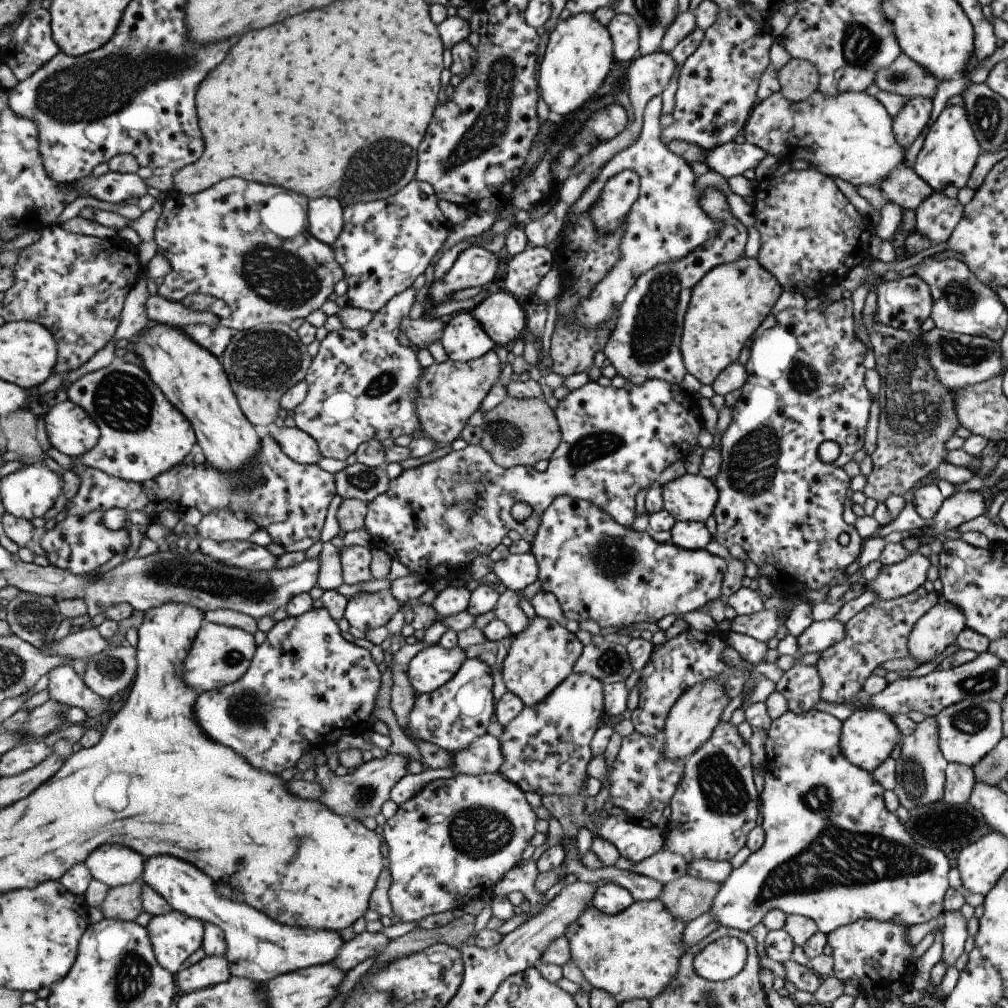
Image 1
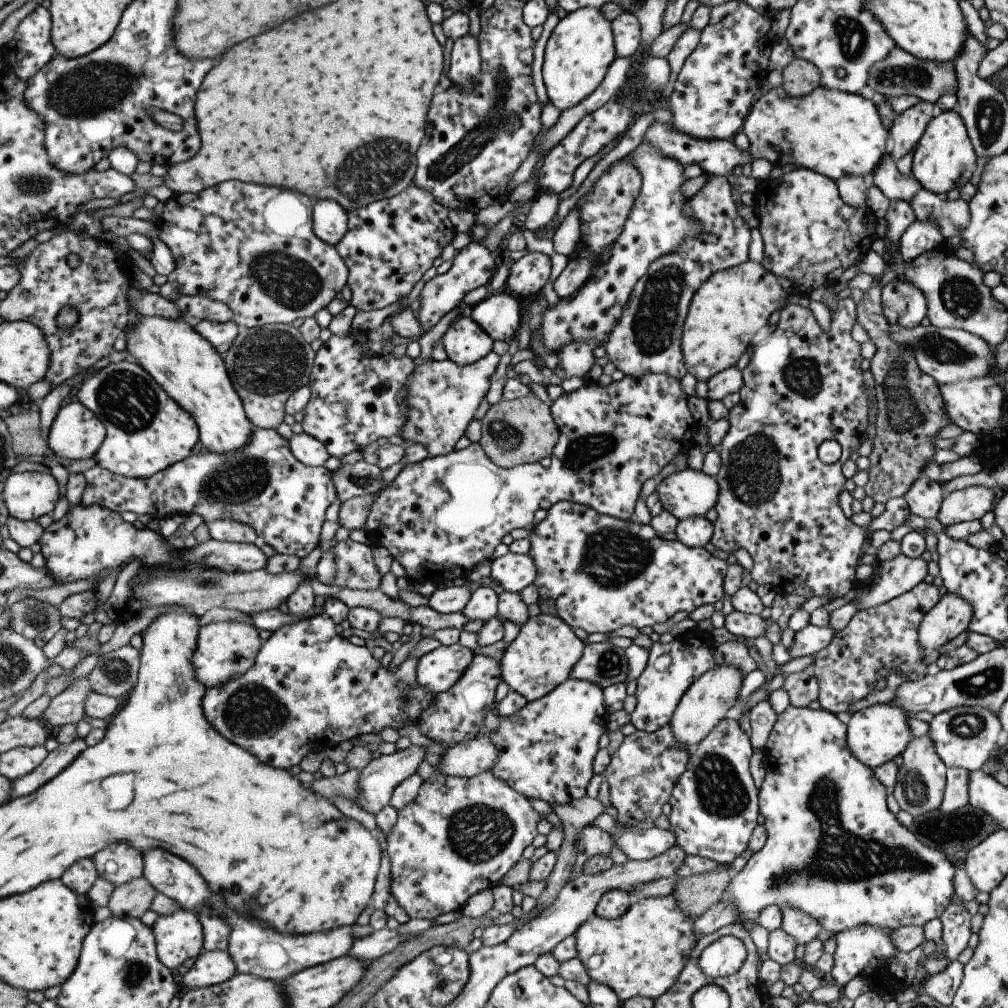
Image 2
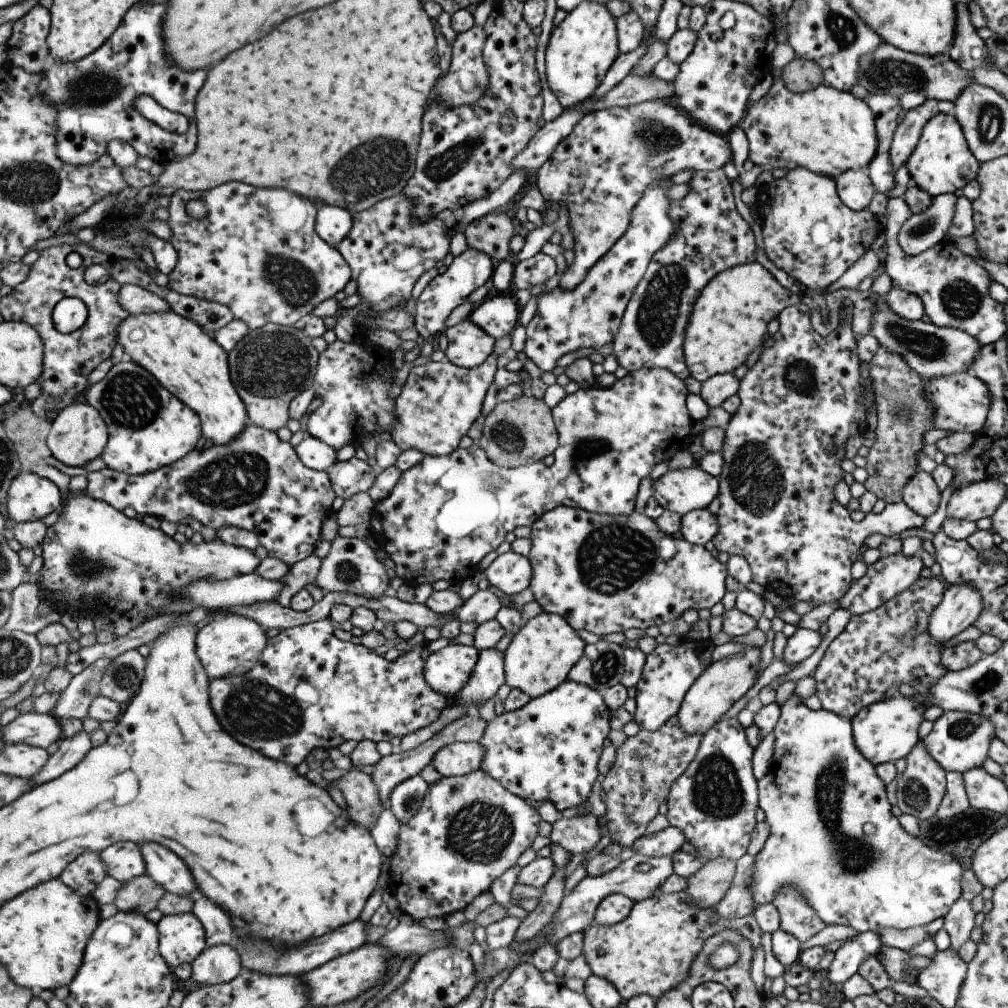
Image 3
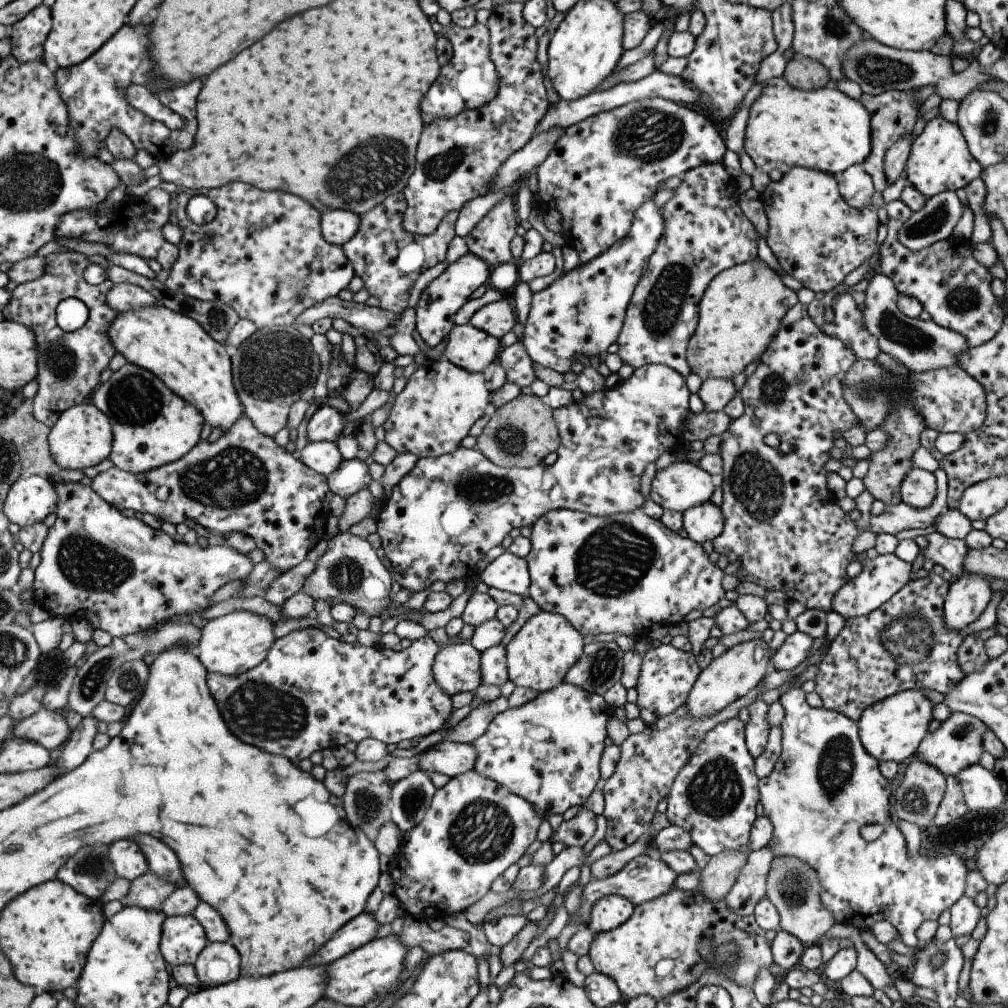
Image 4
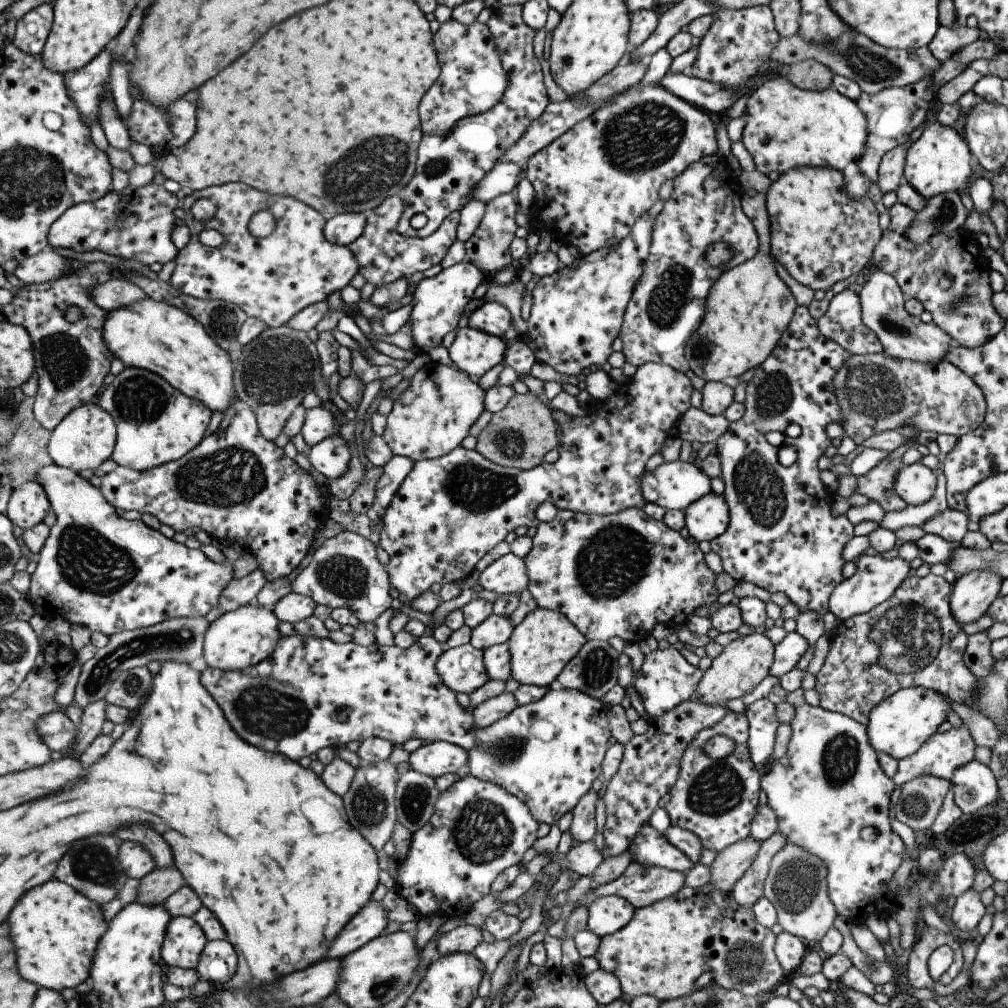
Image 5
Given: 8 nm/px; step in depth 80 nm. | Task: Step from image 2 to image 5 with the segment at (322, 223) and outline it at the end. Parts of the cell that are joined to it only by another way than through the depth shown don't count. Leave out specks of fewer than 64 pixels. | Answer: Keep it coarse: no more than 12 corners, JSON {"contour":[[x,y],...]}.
{"contour":[[363,213],[335,214],[323,238],[347,247],[363,232]]}

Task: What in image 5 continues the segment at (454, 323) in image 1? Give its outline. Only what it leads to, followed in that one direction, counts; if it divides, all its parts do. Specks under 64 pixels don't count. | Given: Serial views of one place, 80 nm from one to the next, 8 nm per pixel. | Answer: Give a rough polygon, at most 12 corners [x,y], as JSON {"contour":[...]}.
{"contour":[[465,326],[447,353],[480,378],[501,363],[503,338]]}

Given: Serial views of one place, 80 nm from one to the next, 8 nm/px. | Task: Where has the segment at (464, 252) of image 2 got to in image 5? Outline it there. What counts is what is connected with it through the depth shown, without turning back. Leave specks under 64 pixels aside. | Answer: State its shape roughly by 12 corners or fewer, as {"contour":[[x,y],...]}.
{"contour":[[464,259],[412,289],[416,352],[457,327],[484,272]]}

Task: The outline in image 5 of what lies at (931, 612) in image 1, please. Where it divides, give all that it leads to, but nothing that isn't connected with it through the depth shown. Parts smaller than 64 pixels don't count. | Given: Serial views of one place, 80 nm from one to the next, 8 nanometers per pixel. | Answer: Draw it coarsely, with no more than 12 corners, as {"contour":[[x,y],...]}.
{"contour":[[989,570],[952,582],[949,612],[961,626],[986,614],[1002,578]]}

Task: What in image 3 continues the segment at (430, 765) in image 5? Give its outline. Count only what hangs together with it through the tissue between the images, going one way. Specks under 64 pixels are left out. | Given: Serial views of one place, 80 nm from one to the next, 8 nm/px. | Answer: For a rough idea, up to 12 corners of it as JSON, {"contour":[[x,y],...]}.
{"contour":[[479,742],[441,748],[430,764],[442,777],[477,771]]}

